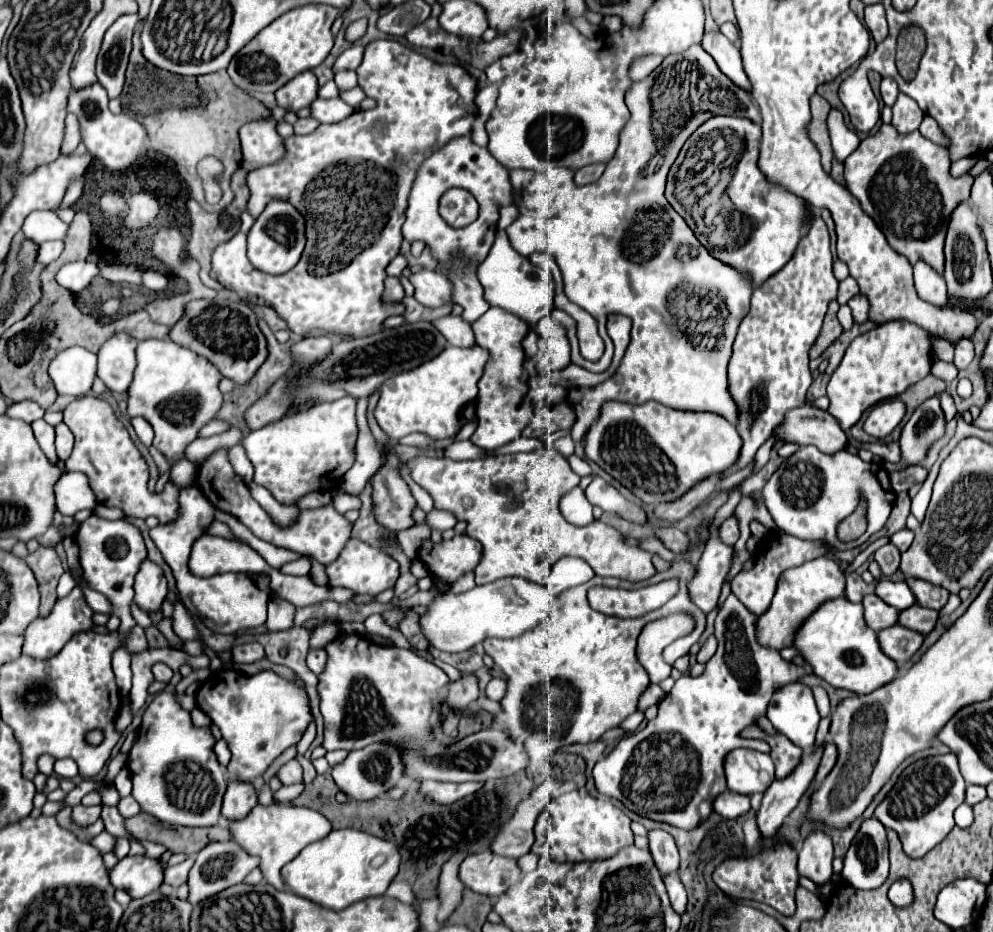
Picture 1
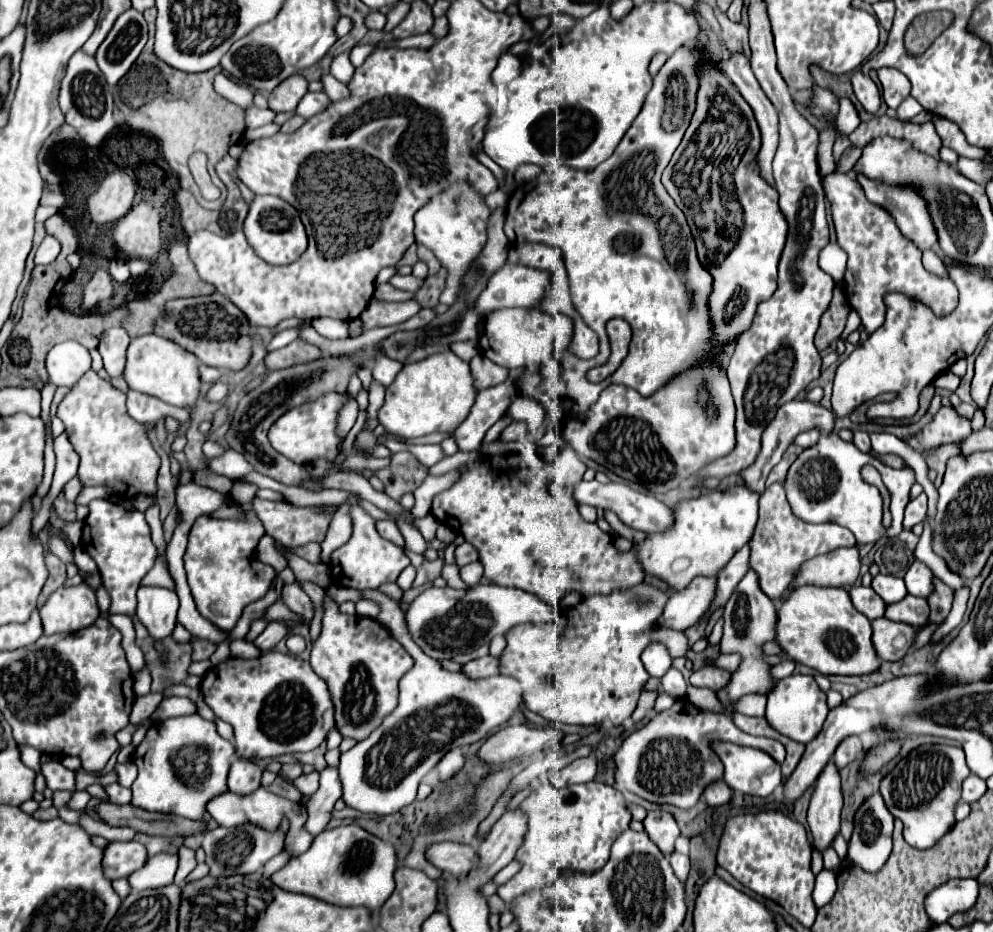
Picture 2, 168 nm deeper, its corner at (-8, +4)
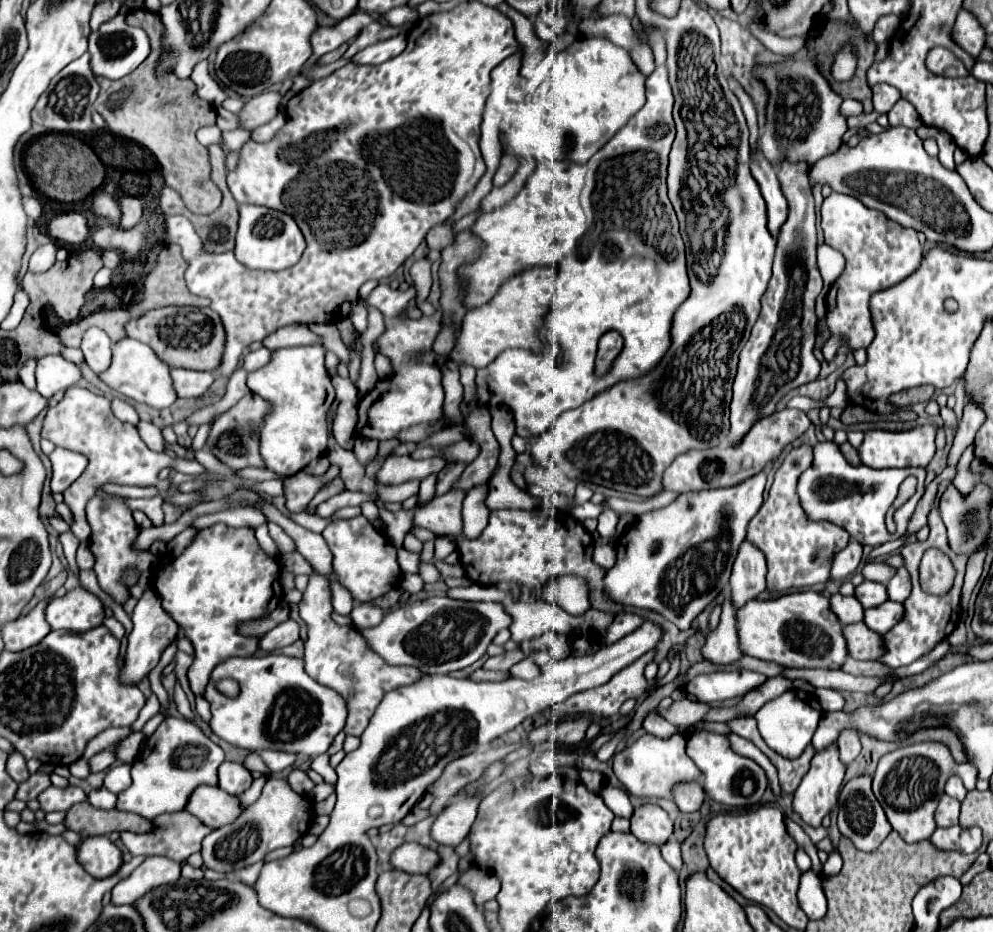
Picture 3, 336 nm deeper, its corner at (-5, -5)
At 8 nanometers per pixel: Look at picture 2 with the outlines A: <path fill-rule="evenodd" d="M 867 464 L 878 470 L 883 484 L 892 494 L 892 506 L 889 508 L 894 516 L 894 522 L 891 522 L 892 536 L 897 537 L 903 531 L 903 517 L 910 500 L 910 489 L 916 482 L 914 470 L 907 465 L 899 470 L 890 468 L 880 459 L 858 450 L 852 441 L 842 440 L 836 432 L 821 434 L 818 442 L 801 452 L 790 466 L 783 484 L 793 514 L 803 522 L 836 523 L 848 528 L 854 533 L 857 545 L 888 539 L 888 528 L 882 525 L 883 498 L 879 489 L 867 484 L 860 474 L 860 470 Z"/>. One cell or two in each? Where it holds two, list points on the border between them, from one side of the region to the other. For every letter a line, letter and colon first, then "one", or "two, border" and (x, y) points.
A: one

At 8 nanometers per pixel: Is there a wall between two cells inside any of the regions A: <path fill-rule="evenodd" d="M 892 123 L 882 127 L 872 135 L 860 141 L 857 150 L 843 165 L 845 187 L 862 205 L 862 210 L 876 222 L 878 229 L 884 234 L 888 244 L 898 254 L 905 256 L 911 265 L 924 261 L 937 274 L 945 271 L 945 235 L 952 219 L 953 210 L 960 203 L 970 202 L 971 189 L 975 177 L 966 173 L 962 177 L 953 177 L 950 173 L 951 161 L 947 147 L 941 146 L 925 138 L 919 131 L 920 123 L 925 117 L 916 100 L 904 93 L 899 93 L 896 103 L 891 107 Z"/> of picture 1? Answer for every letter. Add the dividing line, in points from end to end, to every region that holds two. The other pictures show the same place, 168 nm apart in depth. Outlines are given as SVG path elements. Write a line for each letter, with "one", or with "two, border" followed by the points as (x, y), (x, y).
A: two, border (890, 125), (900, 133), (918, 130)

